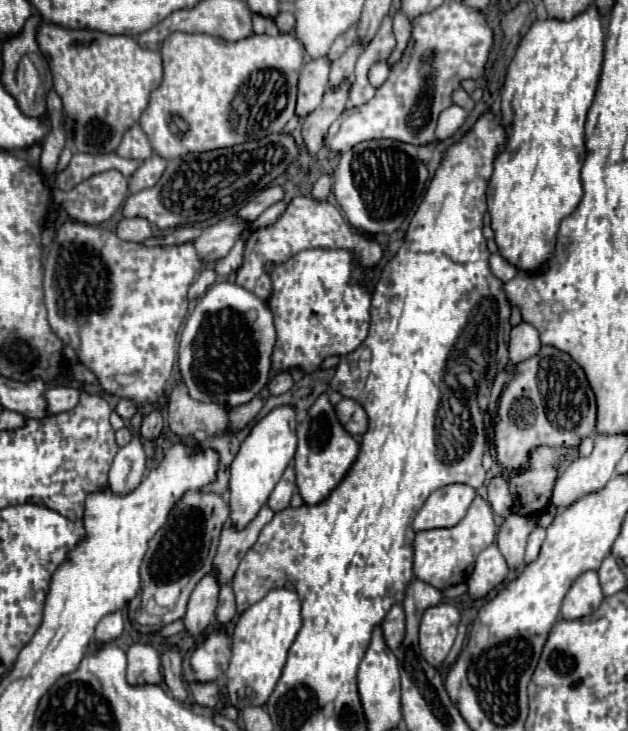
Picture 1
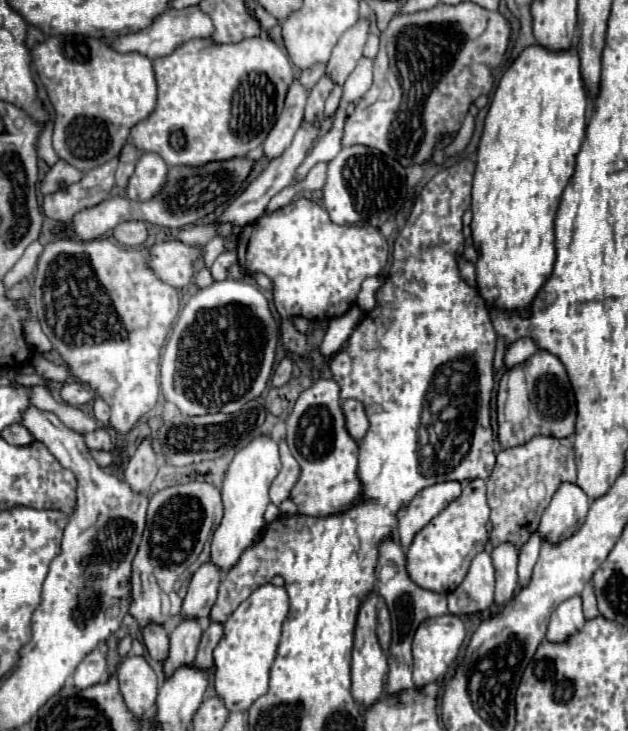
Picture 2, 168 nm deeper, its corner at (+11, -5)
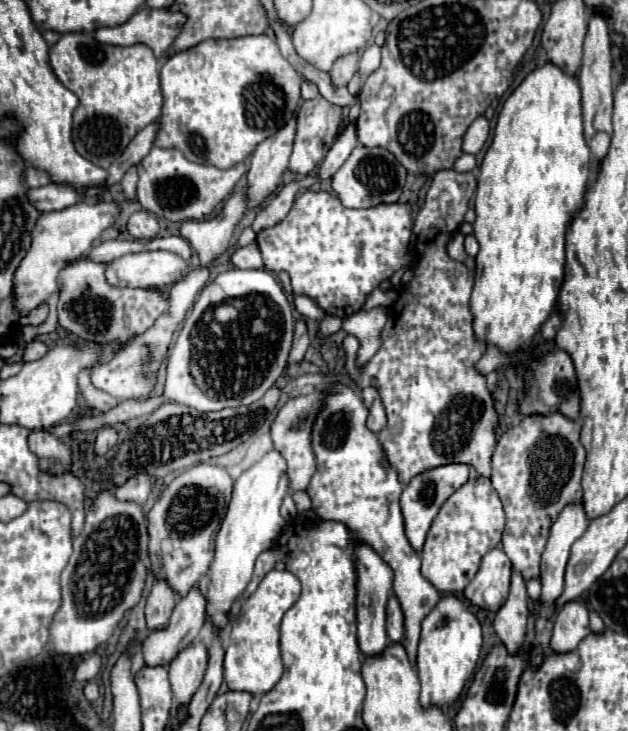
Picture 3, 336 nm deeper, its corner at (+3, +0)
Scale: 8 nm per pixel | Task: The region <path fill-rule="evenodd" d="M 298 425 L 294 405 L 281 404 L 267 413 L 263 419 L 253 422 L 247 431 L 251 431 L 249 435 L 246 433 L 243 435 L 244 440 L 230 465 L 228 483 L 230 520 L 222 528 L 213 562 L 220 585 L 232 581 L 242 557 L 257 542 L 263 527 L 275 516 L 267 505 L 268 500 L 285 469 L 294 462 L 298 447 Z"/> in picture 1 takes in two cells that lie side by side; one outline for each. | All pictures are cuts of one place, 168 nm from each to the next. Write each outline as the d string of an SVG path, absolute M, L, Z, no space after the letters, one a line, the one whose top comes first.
M281 404L263 419L253 422L243 435L244 440L230 465L228 483L230 520L237 529L243 529L268 504L269 497L289 464L294 462L298 447L297 413L293 404Z
M266 505L243 529L237 529L231 522L224 524L213 562L220 585L232 581L242 557L257 542L263 527L274 516L275 513Z

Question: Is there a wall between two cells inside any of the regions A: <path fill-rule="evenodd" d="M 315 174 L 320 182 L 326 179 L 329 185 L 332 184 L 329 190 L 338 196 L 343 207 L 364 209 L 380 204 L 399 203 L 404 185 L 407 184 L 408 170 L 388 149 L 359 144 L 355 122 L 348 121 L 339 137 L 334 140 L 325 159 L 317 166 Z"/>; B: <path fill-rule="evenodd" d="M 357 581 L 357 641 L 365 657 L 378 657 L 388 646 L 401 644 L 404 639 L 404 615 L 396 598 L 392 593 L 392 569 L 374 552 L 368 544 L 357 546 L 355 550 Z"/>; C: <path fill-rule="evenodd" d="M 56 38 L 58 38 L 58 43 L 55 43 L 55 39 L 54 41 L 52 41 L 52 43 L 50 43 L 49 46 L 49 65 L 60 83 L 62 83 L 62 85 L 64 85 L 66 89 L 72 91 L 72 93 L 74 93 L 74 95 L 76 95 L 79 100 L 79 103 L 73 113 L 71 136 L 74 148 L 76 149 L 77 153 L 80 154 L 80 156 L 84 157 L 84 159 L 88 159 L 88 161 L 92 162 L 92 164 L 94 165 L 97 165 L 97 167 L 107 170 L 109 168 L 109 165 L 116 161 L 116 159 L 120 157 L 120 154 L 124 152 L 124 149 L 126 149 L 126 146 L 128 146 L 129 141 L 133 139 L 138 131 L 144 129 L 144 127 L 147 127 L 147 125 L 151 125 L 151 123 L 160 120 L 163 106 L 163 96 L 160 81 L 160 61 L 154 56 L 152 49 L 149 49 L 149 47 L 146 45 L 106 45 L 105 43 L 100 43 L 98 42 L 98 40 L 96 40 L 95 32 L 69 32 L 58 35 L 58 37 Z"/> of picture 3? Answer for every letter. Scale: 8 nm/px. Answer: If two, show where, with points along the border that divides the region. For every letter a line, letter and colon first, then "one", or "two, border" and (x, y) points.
A: two, border (358, 143), (333, 173), (329, 181)
B: two, border (392, 593), (388, 596), (385, 609), (385, 630), (390, 644)
C: one

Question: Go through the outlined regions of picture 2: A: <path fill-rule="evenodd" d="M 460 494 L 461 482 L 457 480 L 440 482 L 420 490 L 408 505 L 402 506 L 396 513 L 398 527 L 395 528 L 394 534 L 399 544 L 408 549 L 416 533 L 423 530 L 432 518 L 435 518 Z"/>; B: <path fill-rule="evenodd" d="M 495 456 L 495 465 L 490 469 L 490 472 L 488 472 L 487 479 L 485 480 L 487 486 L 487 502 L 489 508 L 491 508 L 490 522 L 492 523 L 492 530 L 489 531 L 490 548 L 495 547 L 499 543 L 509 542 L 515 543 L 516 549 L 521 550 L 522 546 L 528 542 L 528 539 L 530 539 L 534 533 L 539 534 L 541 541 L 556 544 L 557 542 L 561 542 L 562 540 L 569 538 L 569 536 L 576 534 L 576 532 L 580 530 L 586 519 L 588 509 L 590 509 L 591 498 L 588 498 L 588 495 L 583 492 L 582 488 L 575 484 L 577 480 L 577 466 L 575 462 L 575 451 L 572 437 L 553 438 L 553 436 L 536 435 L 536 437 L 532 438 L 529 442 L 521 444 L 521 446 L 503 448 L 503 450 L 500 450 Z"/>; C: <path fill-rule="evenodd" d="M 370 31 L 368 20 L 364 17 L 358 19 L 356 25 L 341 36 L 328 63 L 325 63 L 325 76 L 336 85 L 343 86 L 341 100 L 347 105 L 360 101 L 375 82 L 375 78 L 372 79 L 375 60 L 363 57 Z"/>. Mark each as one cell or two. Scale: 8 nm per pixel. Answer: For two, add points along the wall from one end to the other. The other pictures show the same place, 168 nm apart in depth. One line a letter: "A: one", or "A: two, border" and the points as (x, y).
A: one
B: two, border (574, 483), (563, 482), (555, 490), (551, 500), (541, 514), (537, 532)
C: two, border (362, 56), (355, 63), (342, 85)

